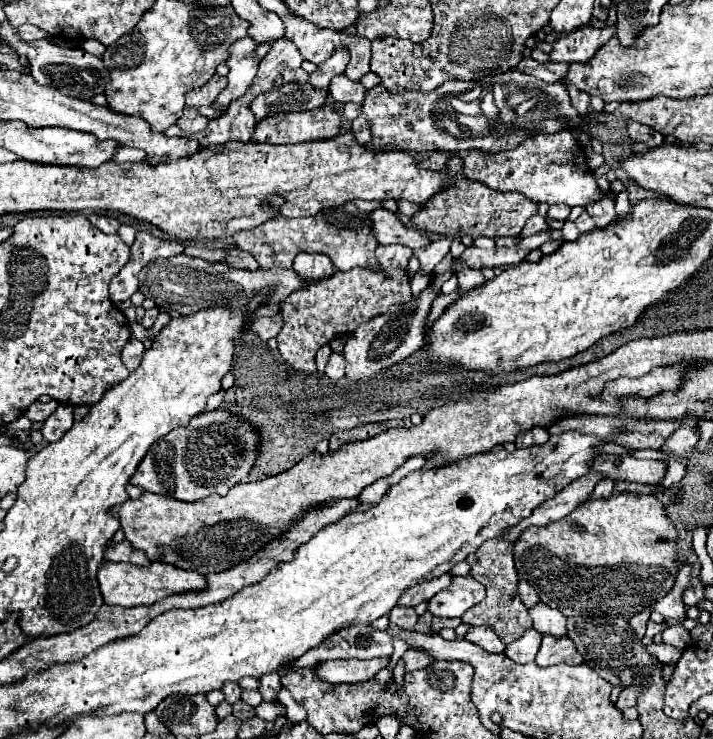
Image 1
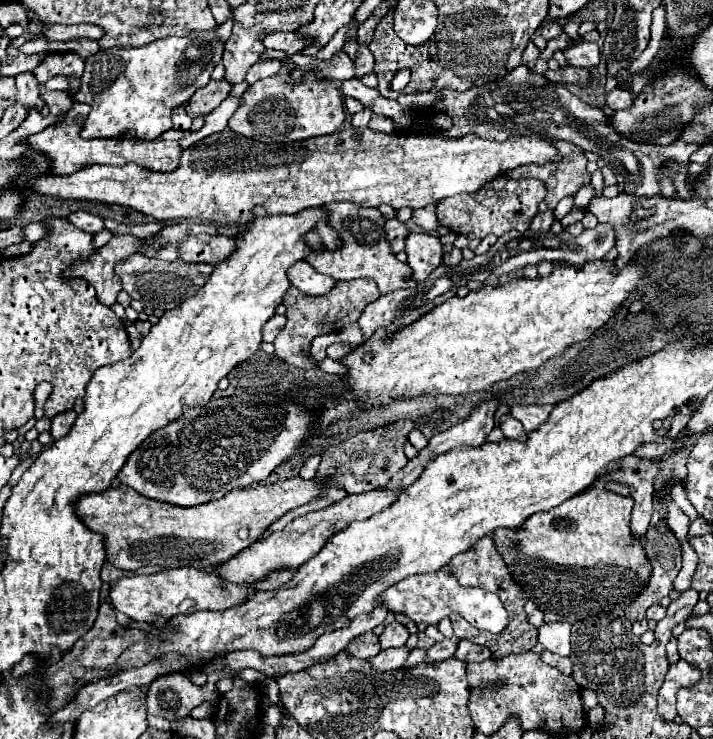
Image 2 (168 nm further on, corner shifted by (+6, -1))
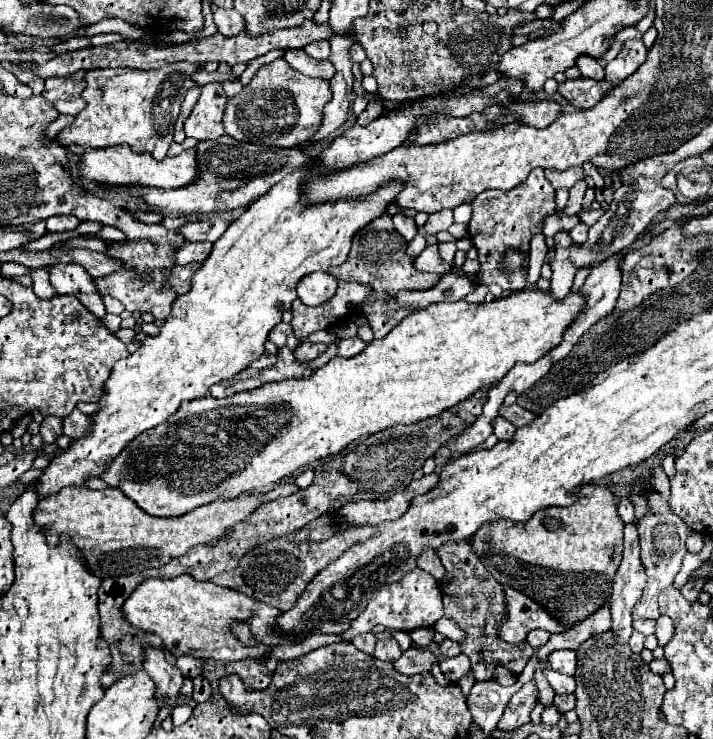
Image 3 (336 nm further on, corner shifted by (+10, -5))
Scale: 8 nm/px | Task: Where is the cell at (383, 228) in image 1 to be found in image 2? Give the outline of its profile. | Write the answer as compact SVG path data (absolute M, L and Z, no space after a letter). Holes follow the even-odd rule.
M410 233L406 239L406 253L410 257L410 267L414 279L426 279L442 263L442 243L436 235L428 233Z

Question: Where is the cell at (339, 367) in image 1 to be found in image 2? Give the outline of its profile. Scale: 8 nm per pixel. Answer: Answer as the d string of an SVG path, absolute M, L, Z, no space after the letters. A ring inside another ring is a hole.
M334 343L334 345L328 347L328 357L330 357L330 359L342 359L342 357L346 357L350 351L352 351L352 345L348 345L348 343Z

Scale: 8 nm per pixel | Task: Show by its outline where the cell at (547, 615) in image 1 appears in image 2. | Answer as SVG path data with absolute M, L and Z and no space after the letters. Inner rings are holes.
M544 623L538 629L538 641L544 649L568 657L570 655L570 623Z

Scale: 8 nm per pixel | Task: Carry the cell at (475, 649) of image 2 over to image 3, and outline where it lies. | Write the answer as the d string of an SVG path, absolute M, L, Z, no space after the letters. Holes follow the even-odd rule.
M460 653L452 659L440 661L440 669L448 681L458 681L470 673L470 663L468 663L468 657L464 653Z

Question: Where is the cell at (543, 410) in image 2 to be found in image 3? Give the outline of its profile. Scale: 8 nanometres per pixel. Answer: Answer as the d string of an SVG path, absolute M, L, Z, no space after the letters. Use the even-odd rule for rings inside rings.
M510 405L510 407L500 407L498 411L502 417L506 417L512 425L516 427L526 427L536 419L536 413L520 407L520 405Z

